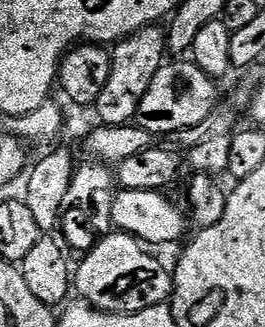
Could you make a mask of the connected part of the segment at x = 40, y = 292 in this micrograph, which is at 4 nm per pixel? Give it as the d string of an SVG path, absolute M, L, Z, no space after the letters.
M65 146L53 151L45 158L41 159L28 173L29 180L23 190L23 201L32 213L35 222L42 235L36 242L33 250L27 254L20 263L20 270L26 279L30 291L34 292L35 298L45 305L55 308L71 292L73 284L73 272L71 264L65 258L64 247L55 239L47 236L47 232L54 230L60 223L67 198L67 190L70 189L70 182L73 181L73 174L76 169L76 161L73 160L72 152Z

